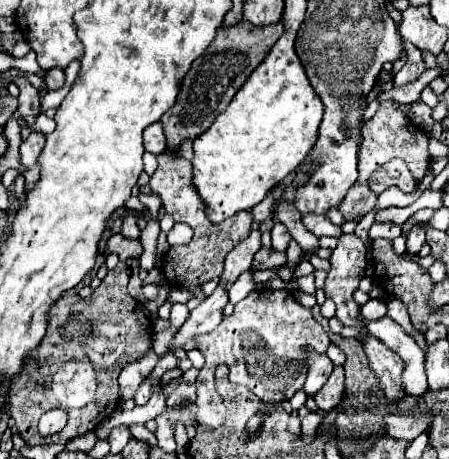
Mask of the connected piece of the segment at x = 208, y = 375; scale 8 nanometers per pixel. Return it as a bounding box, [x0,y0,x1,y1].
[195,288,329,428]

